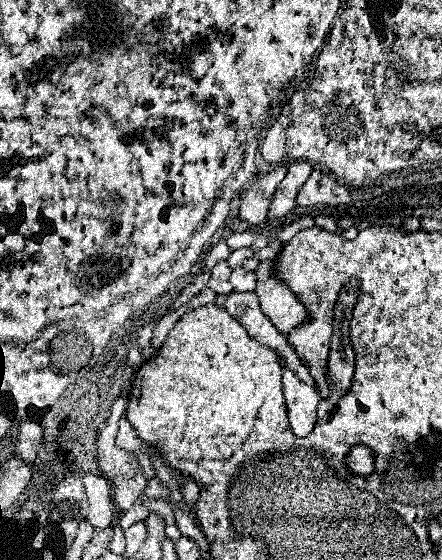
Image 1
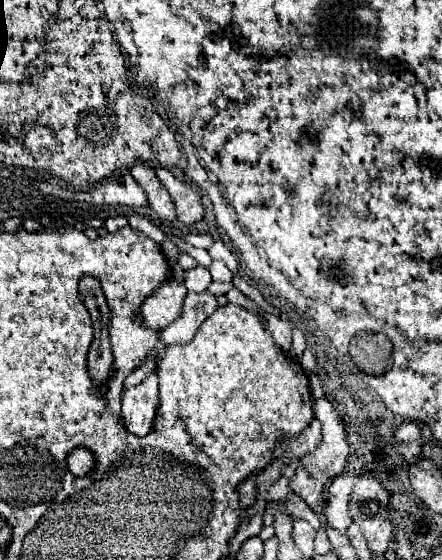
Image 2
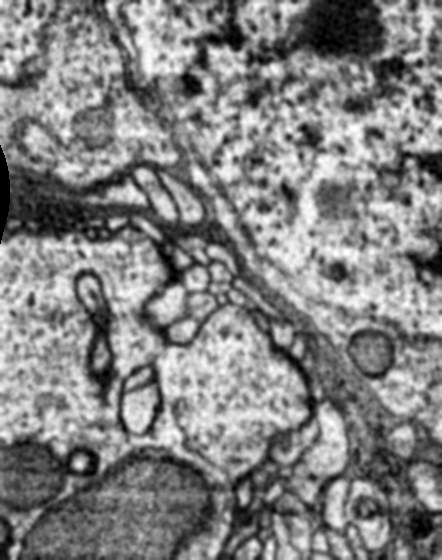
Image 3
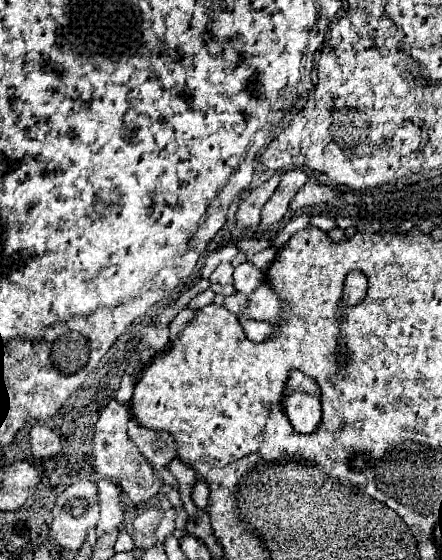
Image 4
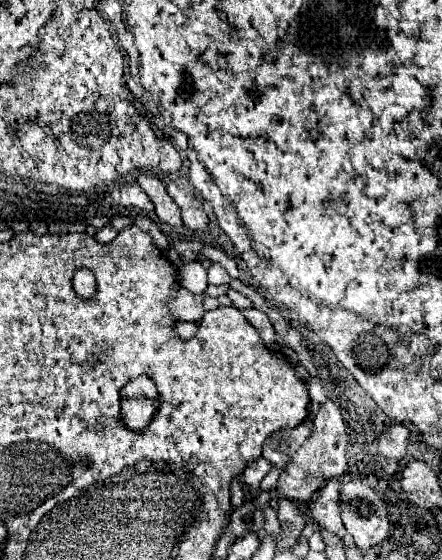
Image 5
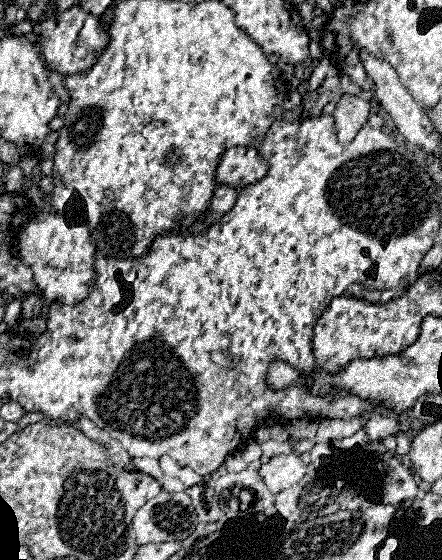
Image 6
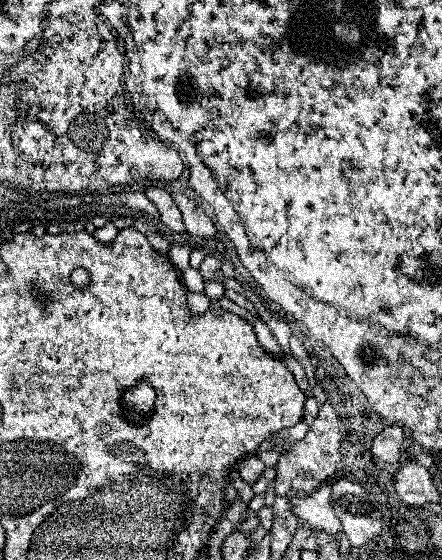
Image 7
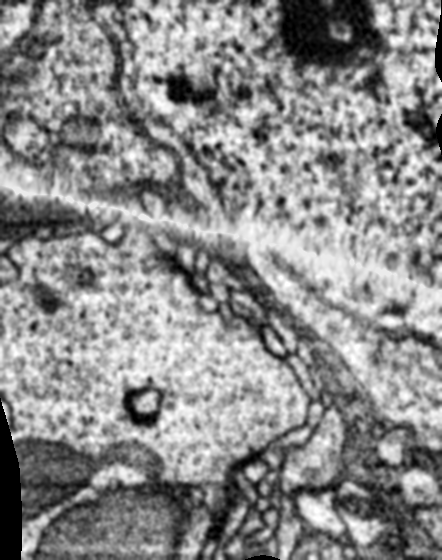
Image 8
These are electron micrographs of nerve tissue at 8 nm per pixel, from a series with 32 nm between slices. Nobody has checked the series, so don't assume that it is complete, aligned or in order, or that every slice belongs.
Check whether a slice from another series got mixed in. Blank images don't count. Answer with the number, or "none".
6

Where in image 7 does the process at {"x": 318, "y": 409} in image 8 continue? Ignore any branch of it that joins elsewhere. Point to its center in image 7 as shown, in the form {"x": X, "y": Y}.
{"x": 311, "y": 409}

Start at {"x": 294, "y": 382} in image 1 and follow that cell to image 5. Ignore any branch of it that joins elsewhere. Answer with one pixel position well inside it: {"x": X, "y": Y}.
{"x": 137, "y": 413}

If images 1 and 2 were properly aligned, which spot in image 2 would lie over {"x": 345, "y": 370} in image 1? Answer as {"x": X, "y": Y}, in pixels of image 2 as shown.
{"x": 96, "y": 370}

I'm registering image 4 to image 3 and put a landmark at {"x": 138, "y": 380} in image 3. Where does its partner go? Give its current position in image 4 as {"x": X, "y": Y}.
{"x": 303, "y": 380}

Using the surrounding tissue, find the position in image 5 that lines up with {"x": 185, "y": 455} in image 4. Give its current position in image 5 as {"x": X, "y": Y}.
{"x": 256, "y": 455}

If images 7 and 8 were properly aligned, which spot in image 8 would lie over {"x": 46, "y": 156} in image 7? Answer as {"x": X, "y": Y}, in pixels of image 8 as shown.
{"x": 39, "y": 155}

